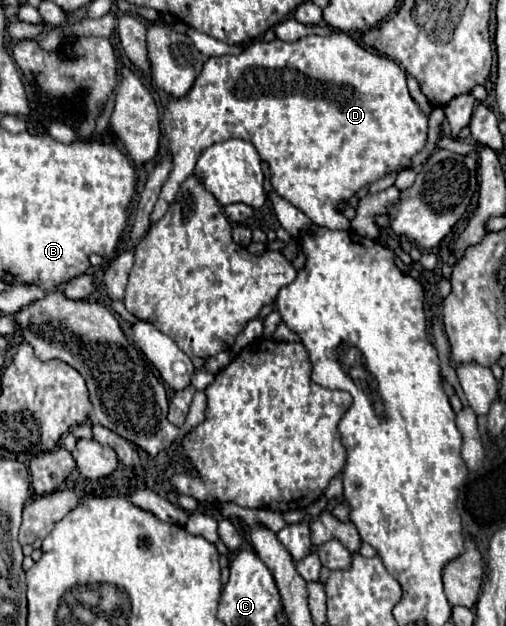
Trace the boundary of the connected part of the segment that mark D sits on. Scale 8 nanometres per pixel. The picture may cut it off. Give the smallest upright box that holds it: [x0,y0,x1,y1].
[151,32,427,228]

